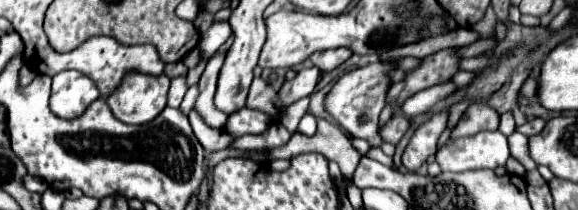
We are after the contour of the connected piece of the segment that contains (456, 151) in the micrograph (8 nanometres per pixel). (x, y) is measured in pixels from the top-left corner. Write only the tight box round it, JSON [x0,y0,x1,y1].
[436,131,510,171]

